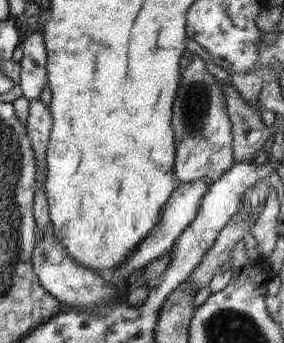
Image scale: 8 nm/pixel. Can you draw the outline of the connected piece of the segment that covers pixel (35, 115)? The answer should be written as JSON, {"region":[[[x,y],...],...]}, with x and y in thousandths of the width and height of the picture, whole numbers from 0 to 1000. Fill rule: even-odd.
{"region":[[[141,289],[106,297],[95,341],[92,385],[106,420],[123,443],[127,469],[127,539],[141,539],[162,522],[162,440],[183,379],[183,335],[176,315],[158,309]]]}

